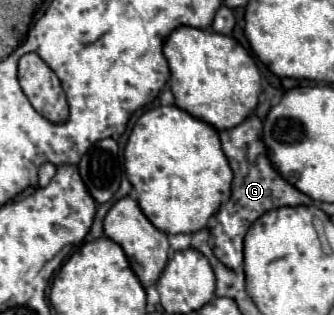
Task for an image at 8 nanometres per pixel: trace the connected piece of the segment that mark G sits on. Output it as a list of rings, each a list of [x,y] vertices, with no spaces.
[[[253,114],[249,116],[243,124],[231,128],[231,130],[221,130],[221,142],[223,142],[223,152],[229,158],[229,164],[233,168],[233,194],[229,202],[225,202],[217,216],[215,216],[215,234],[213,228],[209,230],[209,246],[213,254],[231,270],[239,270],[243,264],[243,238],[249,230],[249,226],[265,212],[281,206],[299,206],[299,204],[311,204],[311,198],[303,192],[299,192],[295,186],[285,182],[279,172],[275,172],[267,148],[261,138],[263,124],[261,120]]]

